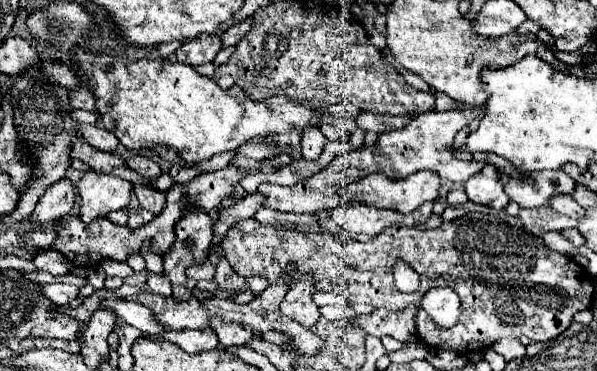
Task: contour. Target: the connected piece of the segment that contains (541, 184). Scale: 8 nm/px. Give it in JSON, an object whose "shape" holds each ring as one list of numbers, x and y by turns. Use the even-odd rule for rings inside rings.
{"shape":[[541,170,539,174,529,174,527,182,513,180,501,174,505,192,521,208,547,206,553,194,569,194,575,188,575,180,563,170]]}

